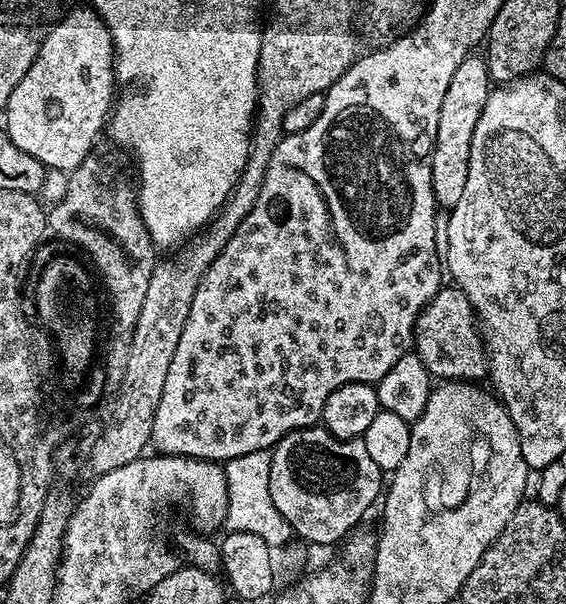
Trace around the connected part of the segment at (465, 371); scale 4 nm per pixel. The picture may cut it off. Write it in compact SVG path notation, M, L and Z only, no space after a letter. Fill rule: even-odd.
M454 285L439 289L438 294L422 309L414 327L412 343L415 354L433 378L480 381L487 376L488 358L478 347L481 340L476 339L472 331L475 323L477 317L467 296ZM422 321L426 321L426 333L422 333ZM422 345L426 345L426 353L422 353Z

